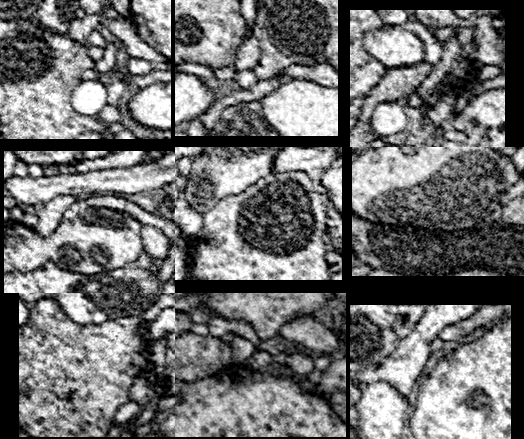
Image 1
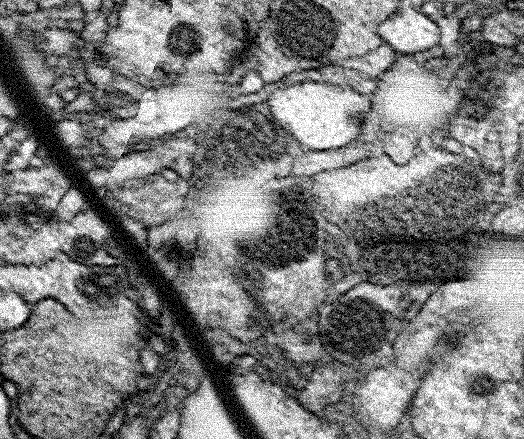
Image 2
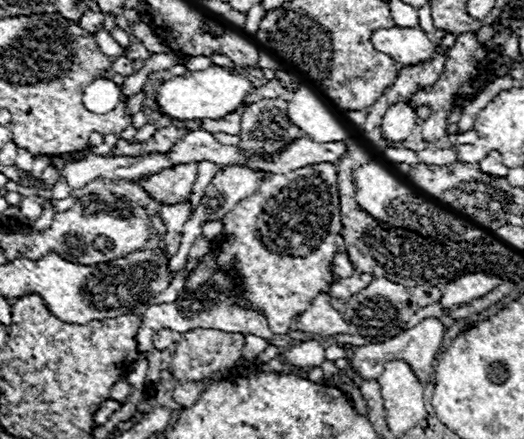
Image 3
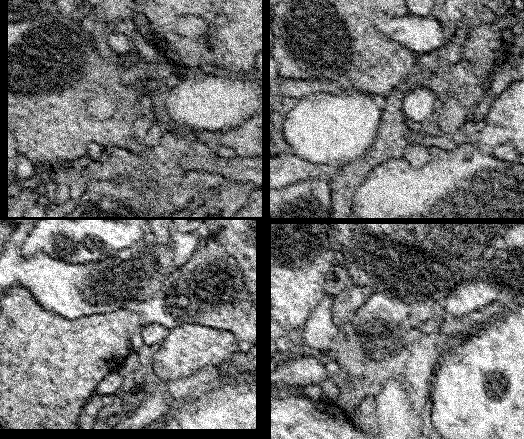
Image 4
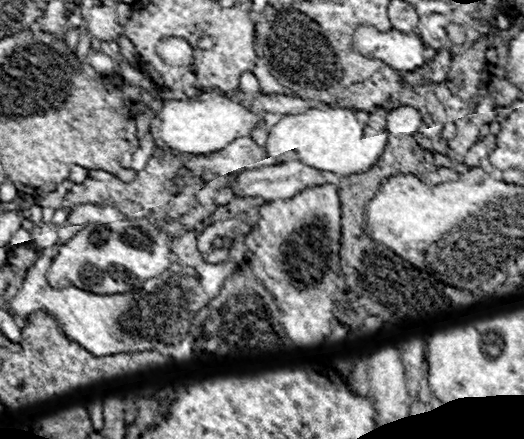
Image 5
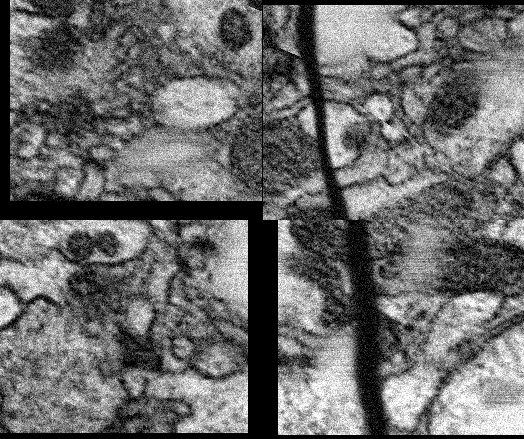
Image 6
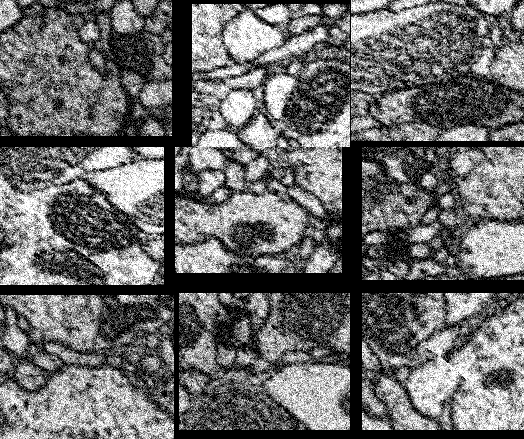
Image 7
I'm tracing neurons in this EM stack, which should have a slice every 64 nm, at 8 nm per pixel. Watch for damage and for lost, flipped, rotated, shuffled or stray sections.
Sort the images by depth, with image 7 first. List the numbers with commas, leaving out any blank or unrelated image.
7, 6, 2, 1, 3, 4, 5

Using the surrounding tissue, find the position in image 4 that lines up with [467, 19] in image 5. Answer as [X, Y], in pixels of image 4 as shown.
[484, 1]

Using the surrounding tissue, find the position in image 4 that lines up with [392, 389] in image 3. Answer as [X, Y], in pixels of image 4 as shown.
[390, 406]

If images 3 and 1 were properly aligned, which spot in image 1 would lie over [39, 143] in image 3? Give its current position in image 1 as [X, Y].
[36, 158]

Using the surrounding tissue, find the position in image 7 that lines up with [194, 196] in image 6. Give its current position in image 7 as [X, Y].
[334, 197]

